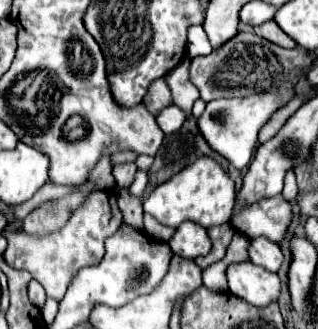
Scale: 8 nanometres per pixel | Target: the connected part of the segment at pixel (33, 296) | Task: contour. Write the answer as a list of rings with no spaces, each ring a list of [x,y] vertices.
[[[32,280],[30,282],[30,286],[28,286],[28,298],[30,298],[30,302],[32,304],[36,304],[36,308],[44,308],[44,302],[46,302],[46,292],[44,292],[44,288],[36,282],[36,280]]]

